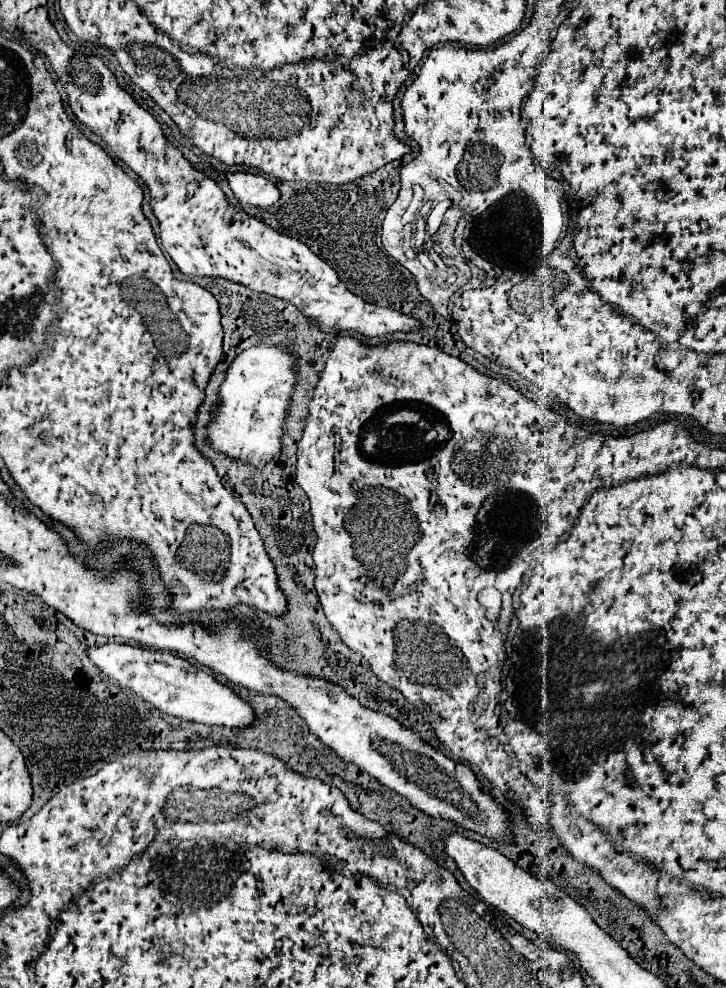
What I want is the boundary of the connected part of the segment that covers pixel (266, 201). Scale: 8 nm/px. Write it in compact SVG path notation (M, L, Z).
M226 171L224 173L232 193L240 203L258 205L258 207L270 207L278 201L278 187L264 175L248 173L248 171Z

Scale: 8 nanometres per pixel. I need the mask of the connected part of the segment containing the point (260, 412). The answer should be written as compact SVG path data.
M256 345L252 349L246 349L242 355L234 359L234 363L228 367L226 381L220 387L220 407L216 409L214 421L208 425L208 437L212 441L212 447L242 461L250 461L254 467L260 467L260 459L270 459L278 455L280 449L280 437L284 433L284 417L290 403L290 395L294 391L294 365L296 357L282 347L270 347L270 345Z

